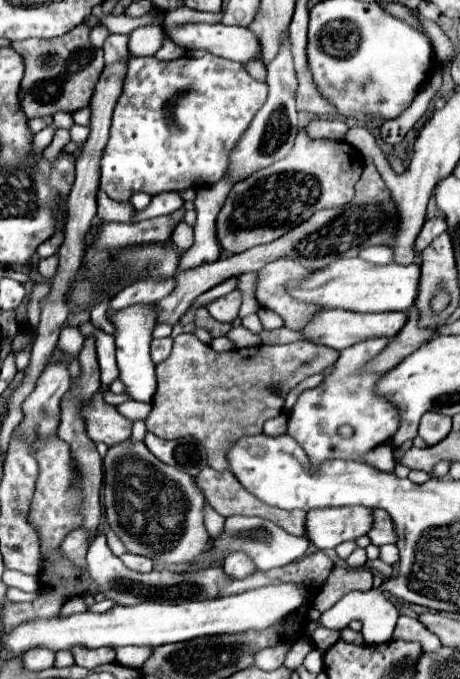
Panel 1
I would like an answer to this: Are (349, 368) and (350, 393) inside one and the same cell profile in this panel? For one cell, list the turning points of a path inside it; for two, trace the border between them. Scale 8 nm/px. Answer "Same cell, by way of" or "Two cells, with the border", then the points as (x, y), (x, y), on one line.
Same cell, by way of (344, 380)

